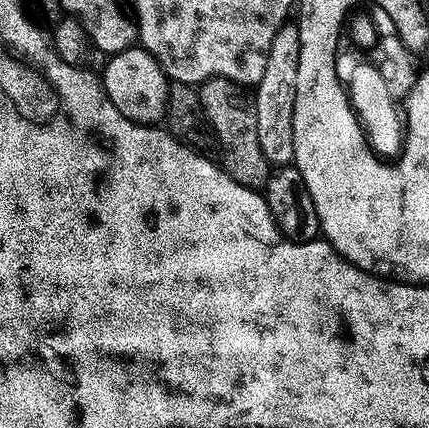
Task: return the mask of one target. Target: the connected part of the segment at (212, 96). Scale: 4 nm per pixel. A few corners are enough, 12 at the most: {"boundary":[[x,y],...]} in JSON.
{"boundary":[[224,77],[198,86],[224,171],[266,190],[273,167],[248,90]]}

